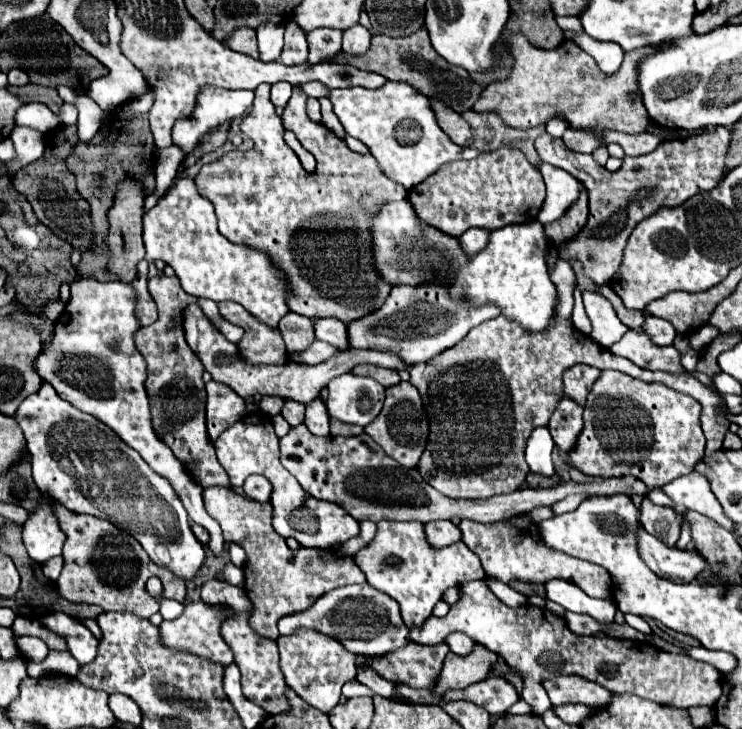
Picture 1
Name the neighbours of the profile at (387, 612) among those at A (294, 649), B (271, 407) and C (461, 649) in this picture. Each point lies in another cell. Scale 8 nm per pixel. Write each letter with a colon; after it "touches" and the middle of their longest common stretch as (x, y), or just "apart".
A: touches (325, 635)
B: apart
C: apart

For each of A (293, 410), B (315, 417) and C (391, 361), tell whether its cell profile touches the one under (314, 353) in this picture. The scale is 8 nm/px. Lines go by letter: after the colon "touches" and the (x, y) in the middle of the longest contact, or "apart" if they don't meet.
A: apart
B: apart
C: touches (313, 364)

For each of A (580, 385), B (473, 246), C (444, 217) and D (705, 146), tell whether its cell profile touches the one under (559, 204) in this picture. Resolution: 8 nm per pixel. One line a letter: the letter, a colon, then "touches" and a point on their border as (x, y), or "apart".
A: apart
B: apart
C: touches (545, 192)
D: touches (566, 171)

